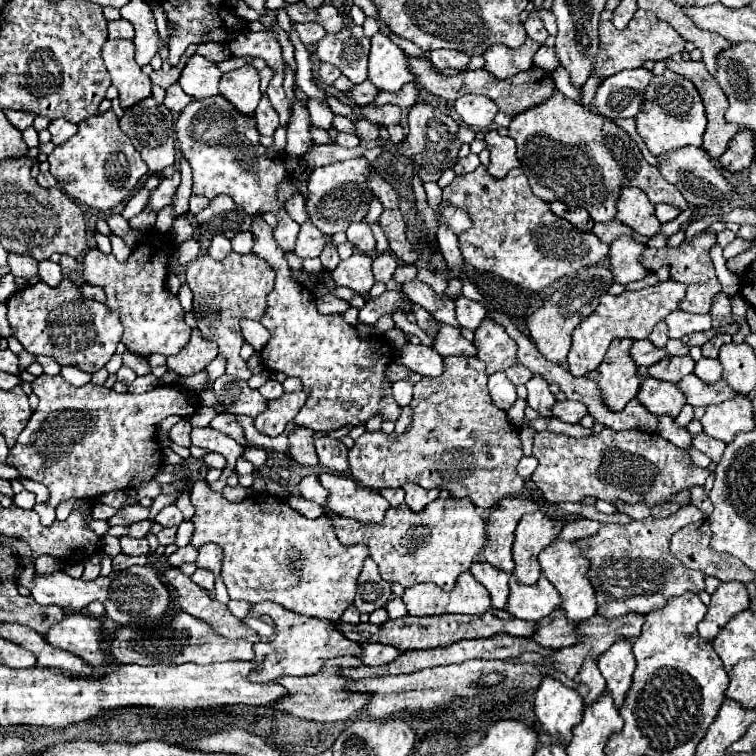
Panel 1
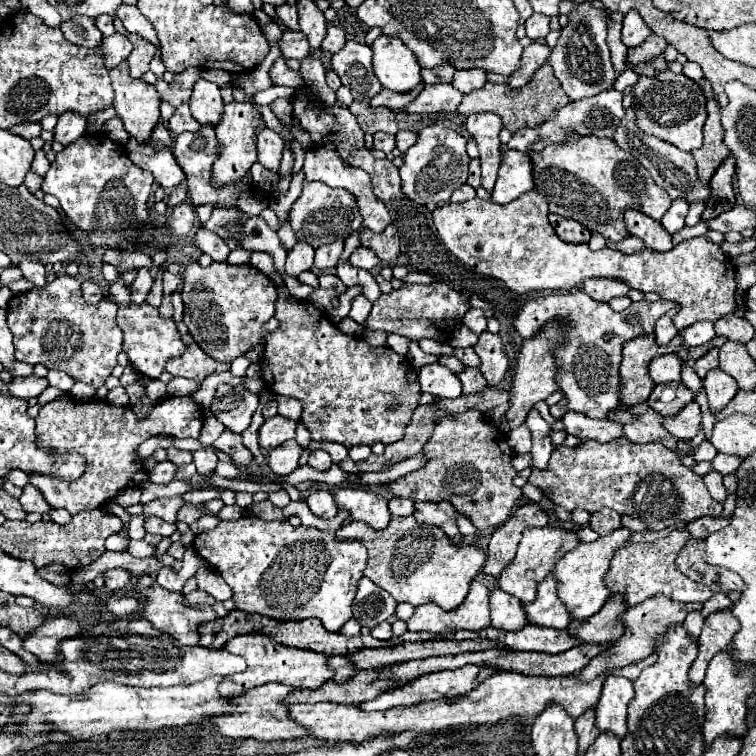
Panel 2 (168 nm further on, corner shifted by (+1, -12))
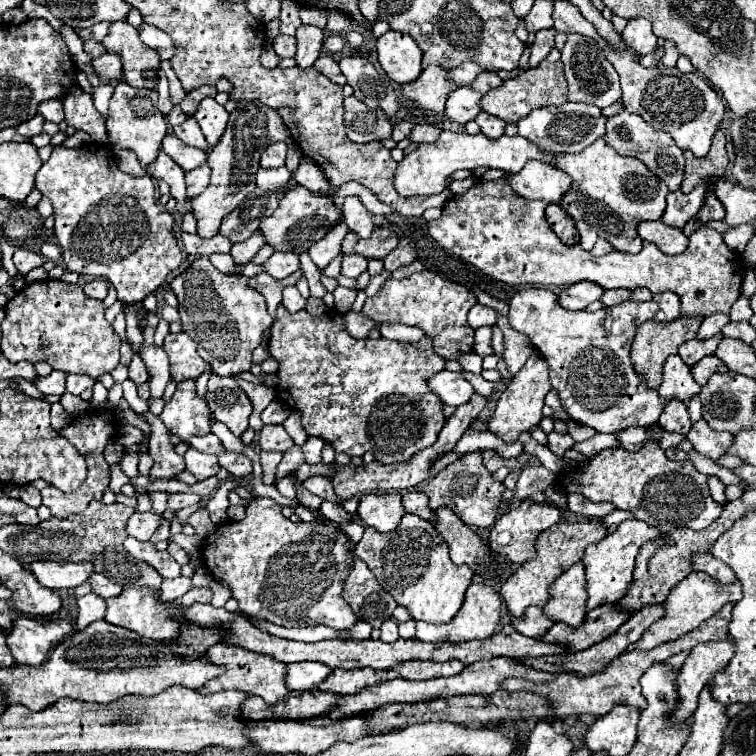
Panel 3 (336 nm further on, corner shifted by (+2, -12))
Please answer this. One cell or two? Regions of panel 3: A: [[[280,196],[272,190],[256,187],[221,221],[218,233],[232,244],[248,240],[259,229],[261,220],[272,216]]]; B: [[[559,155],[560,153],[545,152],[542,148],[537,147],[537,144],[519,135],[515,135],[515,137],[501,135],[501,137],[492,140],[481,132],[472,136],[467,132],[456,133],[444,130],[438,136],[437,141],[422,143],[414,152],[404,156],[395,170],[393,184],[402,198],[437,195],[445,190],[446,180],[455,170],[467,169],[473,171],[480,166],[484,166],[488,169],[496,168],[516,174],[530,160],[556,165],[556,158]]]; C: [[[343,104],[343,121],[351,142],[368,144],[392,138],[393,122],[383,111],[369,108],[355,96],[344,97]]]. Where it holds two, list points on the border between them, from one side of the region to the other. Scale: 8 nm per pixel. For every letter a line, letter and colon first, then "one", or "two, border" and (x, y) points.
A: one
B: one
C: one

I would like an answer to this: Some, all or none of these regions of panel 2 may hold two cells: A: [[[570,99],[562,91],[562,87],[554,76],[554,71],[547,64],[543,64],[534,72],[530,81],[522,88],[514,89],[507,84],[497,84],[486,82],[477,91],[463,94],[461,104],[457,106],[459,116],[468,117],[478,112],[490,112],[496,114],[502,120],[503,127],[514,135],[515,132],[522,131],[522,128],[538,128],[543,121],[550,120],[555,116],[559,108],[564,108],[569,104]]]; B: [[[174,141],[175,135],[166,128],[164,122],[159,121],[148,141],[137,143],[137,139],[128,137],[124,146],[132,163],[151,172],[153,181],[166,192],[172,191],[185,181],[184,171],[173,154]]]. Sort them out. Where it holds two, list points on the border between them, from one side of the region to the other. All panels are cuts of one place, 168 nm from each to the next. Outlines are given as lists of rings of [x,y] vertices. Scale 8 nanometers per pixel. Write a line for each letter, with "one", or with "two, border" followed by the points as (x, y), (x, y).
A: one
B: one

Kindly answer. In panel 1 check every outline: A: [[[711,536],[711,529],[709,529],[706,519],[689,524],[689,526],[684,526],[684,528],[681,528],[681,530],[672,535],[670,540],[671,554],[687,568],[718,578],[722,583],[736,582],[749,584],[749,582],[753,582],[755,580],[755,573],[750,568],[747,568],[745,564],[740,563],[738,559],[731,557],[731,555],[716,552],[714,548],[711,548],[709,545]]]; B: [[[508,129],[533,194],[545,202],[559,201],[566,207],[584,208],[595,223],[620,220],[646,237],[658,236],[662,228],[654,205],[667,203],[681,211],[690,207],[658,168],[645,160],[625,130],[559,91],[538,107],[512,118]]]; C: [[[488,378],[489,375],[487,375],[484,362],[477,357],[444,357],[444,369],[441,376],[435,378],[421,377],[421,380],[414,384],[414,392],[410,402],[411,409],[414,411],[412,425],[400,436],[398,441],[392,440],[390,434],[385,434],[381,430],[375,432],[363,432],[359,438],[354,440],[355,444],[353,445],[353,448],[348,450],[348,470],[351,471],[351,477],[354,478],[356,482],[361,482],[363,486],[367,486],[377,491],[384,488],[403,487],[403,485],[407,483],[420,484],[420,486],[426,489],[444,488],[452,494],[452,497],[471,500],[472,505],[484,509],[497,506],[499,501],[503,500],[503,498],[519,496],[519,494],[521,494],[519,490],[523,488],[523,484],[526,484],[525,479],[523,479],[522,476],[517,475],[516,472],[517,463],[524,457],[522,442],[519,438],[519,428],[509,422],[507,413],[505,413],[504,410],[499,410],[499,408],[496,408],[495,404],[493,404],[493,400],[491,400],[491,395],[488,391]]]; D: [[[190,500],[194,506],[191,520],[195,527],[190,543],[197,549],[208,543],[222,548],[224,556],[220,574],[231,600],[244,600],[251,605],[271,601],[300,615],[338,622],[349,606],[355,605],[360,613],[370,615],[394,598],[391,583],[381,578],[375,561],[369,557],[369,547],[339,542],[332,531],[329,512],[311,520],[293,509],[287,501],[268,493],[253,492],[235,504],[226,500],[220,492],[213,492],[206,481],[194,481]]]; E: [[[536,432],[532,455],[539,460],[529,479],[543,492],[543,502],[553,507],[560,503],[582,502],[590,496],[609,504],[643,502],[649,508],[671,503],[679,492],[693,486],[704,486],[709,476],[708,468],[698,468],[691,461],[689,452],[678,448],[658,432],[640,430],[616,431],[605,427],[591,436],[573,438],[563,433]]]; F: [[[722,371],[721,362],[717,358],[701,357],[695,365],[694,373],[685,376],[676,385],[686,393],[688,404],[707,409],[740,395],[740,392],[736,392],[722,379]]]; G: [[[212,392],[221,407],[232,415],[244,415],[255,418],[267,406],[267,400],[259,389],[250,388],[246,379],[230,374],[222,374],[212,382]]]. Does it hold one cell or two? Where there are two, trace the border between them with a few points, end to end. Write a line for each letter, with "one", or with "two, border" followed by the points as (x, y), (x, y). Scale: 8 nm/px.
A: one
B: two, border (654, 204), (638, 187), (626, 187), (617, 200), (615, 208), (616, 218)
C: one
D: two, border (368, 556), (364, 560), (357, 576), (353, 598), (354, 604)
E: one
F: two, border (693, 373), (707, 383), (715, 383), (722, 379)
G: one

